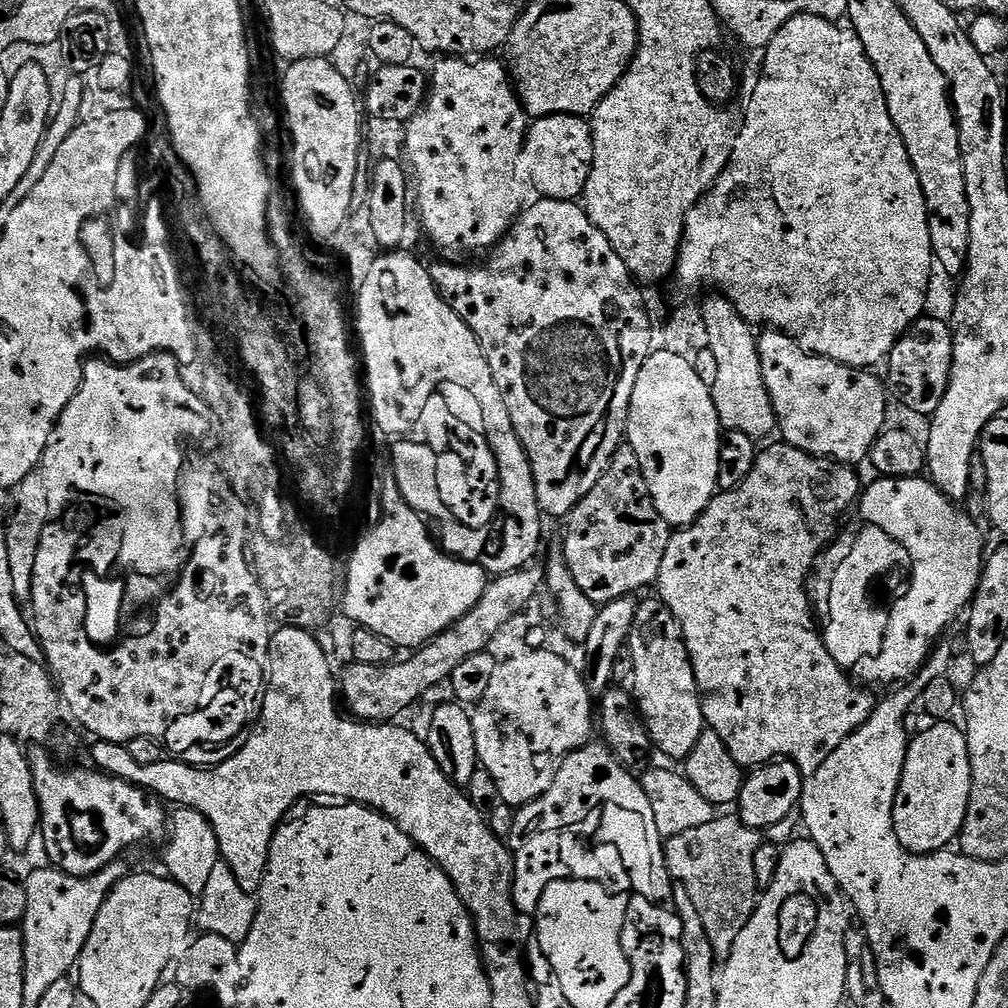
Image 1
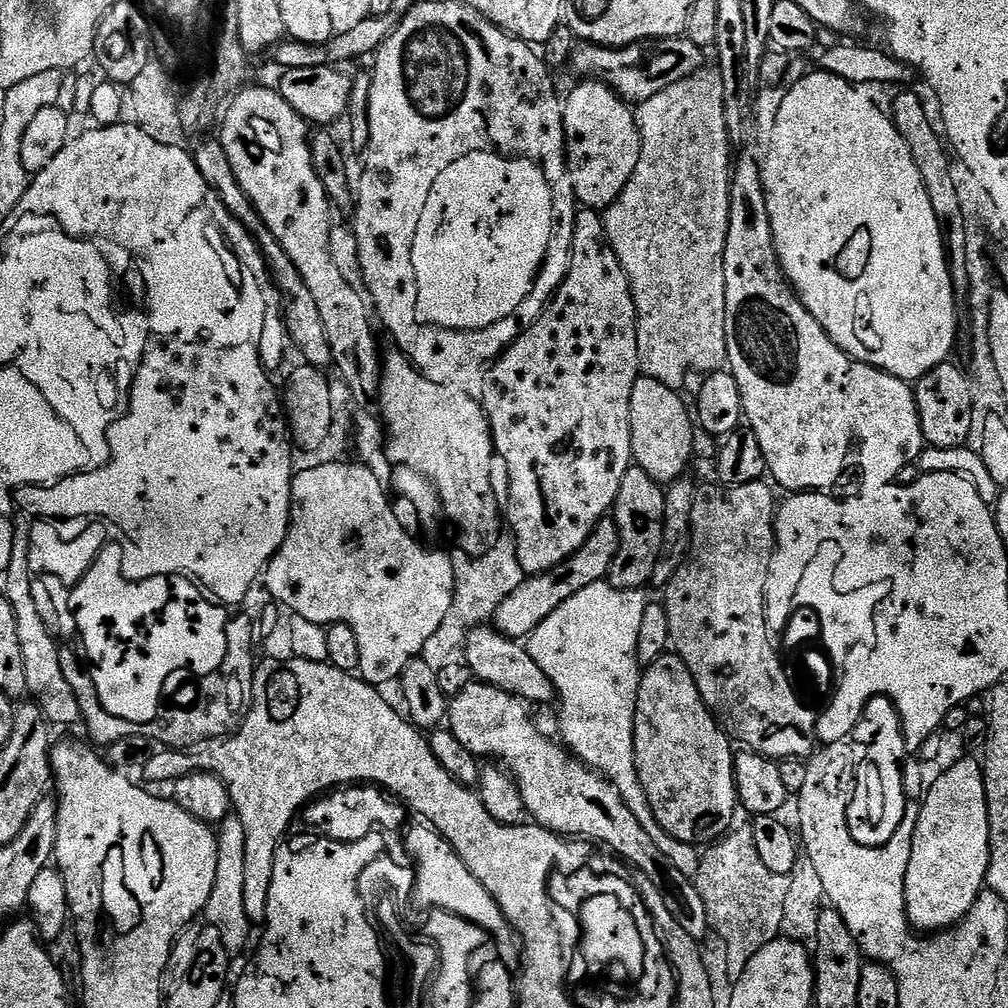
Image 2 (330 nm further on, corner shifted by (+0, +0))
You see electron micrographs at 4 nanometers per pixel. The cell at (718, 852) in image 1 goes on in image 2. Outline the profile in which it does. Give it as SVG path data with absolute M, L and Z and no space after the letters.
M738 828L715 841L701 855L700 869L694 877L695 886L702 894L702 902L706 902L711 931L717 932L724 943L724 960L728 963L729 981L732 982L742 978L750 958L781 935L783 906L790 881L787 876L774 874L762 862L752 828Z

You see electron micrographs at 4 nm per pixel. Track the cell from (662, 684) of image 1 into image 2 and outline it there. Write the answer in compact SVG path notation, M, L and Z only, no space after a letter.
M665 654L643 669L634 718L634 758L642 790L654 810L654 818L678 842L708 846L728 835L732 819L738 813L736 779L734 778L733 741L704 705L702 694L678 654Z

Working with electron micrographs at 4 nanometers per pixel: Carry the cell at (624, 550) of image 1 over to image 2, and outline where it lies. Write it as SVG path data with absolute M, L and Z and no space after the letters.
M630 467L618 486L614 505L614 519L620 535L620 549L612 563L611 583L622 588L643 589L652 579L656 563L664 551L664 494L665 489L657 484L646 470Z

